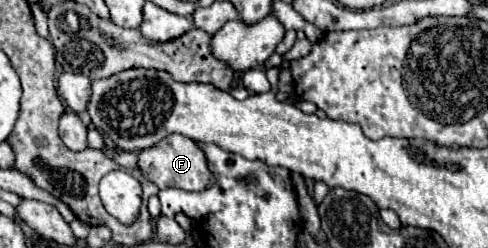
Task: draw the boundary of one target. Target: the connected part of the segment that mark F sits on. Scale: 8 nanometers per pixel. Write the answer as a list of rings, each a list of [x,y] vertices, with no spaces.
[[[170,135],[162,139],[158,145],[140,151],[138,155],[138,167],[144,173],[144,177],[152,183],[156,183],[160,189],[178,187],[184,191],[204,191],[212,181],[212,171],[208,169],[208,161],[204,157],[204,151],[198,147],[196,141],[184,137],[184,135]]]

